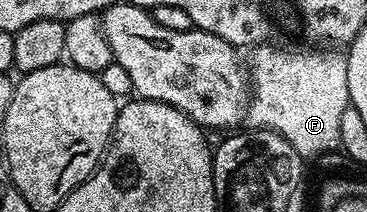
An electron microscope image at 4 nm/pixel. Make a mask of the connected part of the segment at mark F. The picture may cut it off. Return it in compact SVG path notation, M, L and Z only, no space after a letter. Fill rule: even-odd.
M271 43L267 44L262 44L256 47L253 47L251 49L252 52L252 68L250 64L250 120L253 120L254 123L253 125L259 126L261 129L264 130L271 130L276 133L278 133L282 139L284 139L286 142L290 142L290 146L296 151L298 155L300 155L301 158L308 158L308 156L320 156L323 154L323 152L332 152L332 151L337 151L337 149L340 148L340 135L338 134L338 130L340 129L340 123L342 119L342 110L346 110L350 106L350 101L348 98L348 61L345 59L343 55L340 56L338 53L339 51L336 50L308 50L312 52L287 52L286 49L284 48L272 48L276 47L273 46Z

